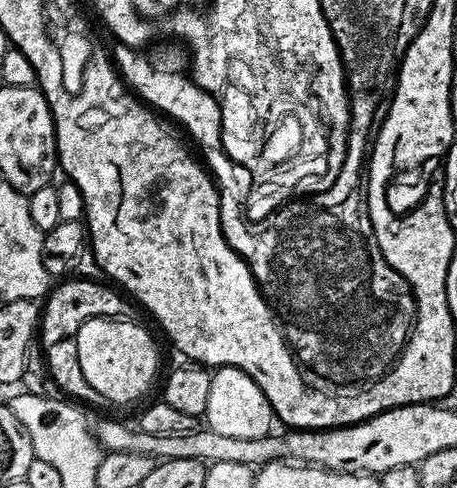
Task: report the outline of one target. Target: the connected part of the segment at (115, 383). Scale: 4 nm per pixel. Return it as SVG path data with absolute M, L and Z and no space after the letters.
M89 319L76 336L80 349L80 369L96 393L104 393L111 405L130 403L150 387L158 371L158 347L138 324L125 319Z

